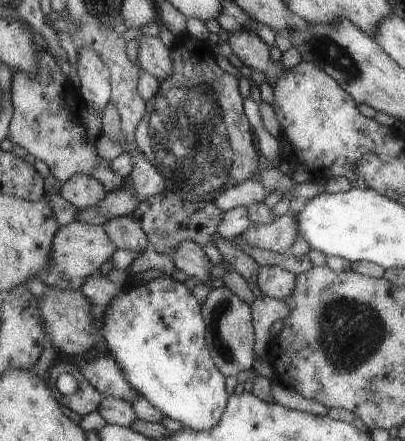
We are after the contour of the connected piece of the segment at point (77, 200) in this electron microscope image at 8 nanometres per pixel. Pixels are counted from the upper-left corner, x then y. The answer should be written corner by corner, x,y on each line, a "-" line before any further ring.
72,174
61,182
58,195
77,210
98,203
105,195
103,185
92,176

